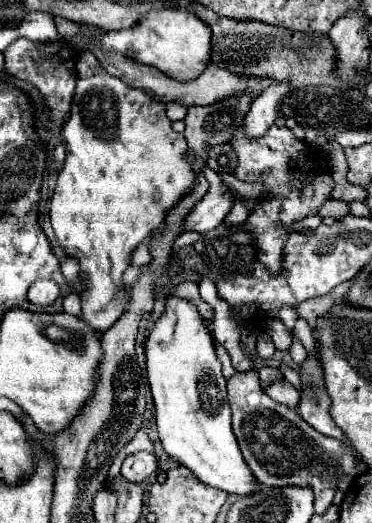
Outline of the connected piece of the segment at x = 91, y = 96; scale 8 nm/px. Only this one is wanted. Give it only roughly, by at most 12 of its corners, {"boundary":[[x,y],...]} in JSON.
{"boundary":[[76,61],[50,223],[124,313],[132,251],[196,183],[166,103]]}

